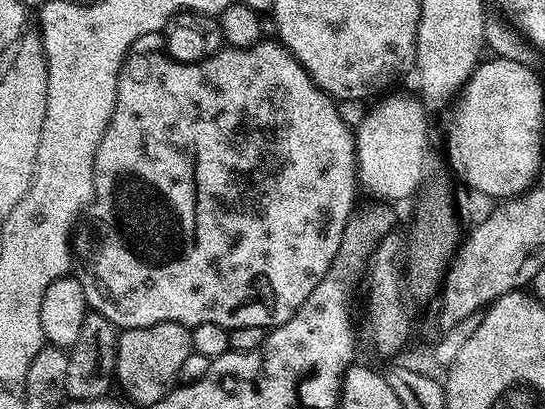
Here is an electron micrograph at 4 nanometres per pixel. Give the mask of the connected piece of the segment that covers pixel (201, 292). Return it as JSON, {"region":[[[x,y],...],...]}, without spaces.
{"region":[[[157,33],[146,37],[138,37],[138,41],[134,41],[134,45],[128,50],[128,56],[124,59],[124,64],[120,70],[118,89],[116,90],[114,113],[110,117],[110,125],[106,129],[106,133],[98,145],[98,153],[94,157],[94,189],[92,190],[90,212],[92,211],[92,227],[96,230],[96,252],[92,255],[92,271],[96,274],[96,279],[100,282],[101,289],[108,294],[104,299],[104,304],[98,307],[99,314],[105,315],[117,329],[125,327],[138,329],[139,327],[158,325],[159,323],[181,323],[181,325],[189,329],[203,323],[222,325],[229,329],[241,327],[242,325],[258,325],[265,329],[280,327],[286,321],[290,321],[290,317],[294,317],[294,313],[302,305],[302,301],[306,301],[306,297],[310,297],[310,293],[314,293],[314,285],[318,285],[318,281],[322,281],[322,277],[326,277],[326,269],[330,269],[330,265],[334,261],[334,253],[338,253],[338,245],[342,245],[342,233],[346,229],[348,219],[358,206],[356,187],[358,188],[358,174],[356,137],[353,128],[348,127],[346,121],[340,116],[337,100],[333,99],[331,95],[327,95],[308,76],[308,71],[305,67],[288,52],[288,48],[283,43],[279,41],[273,41],[273,43],[261,41],[249,47],[225,46],[212,55],[201,59],[198,63],[184,63],[181,59],[172,58],[171,54],[166,50],[166,39],[163,34]]]}

